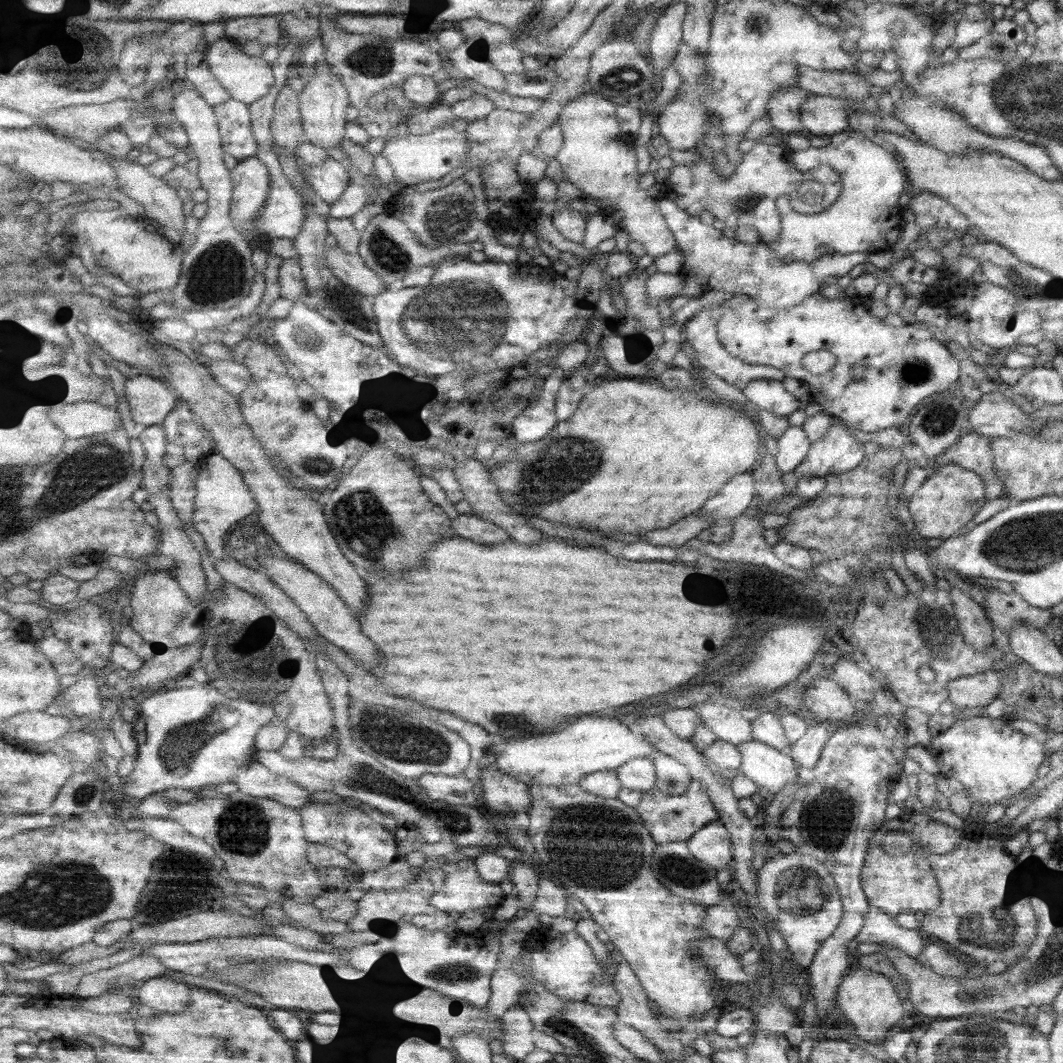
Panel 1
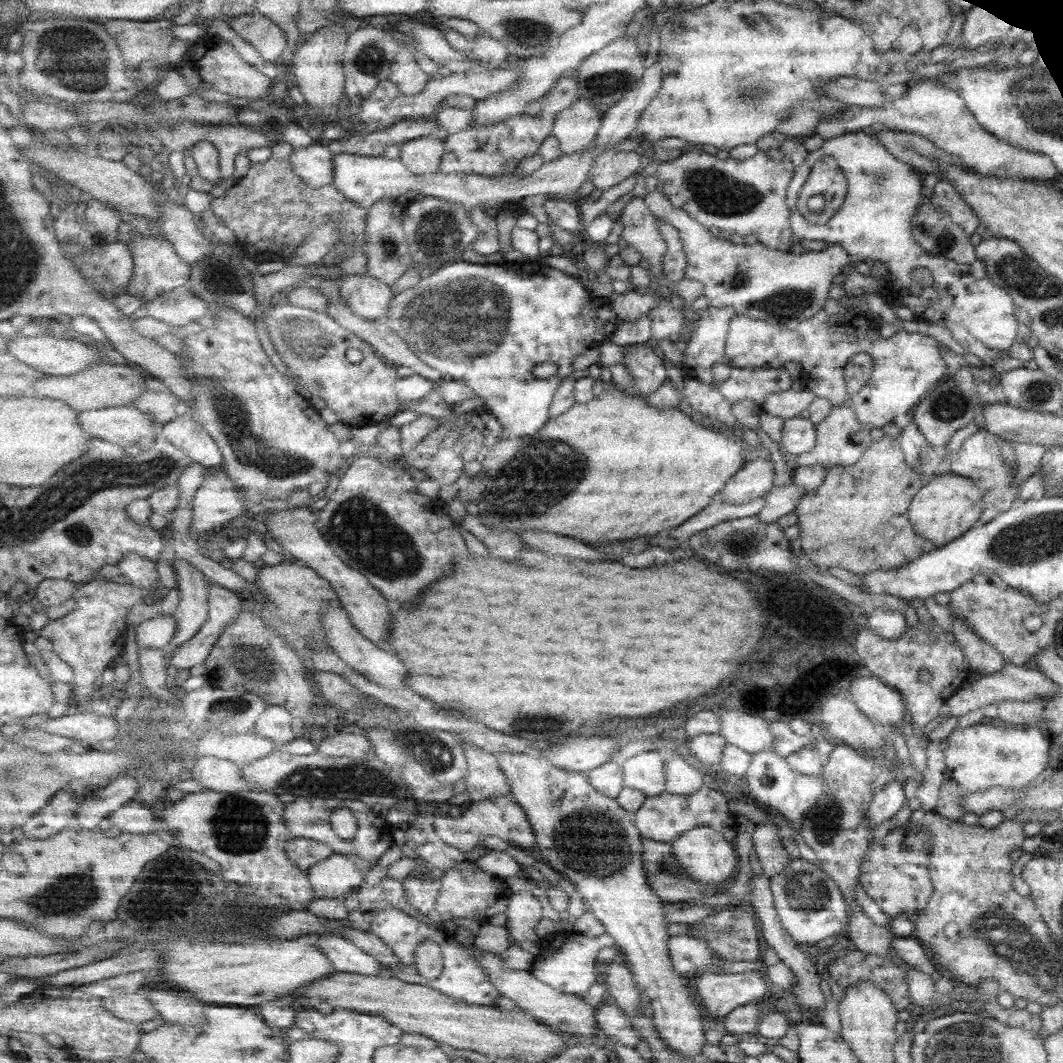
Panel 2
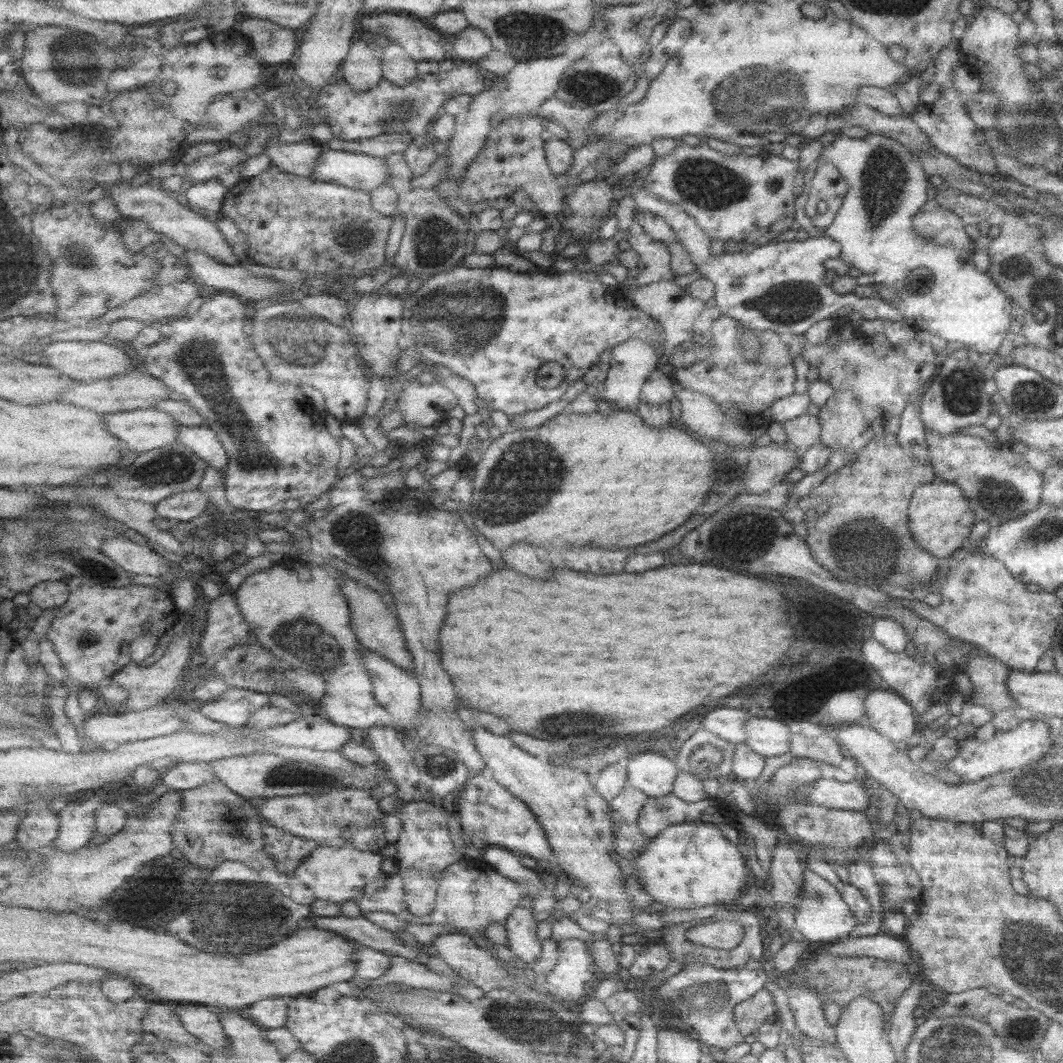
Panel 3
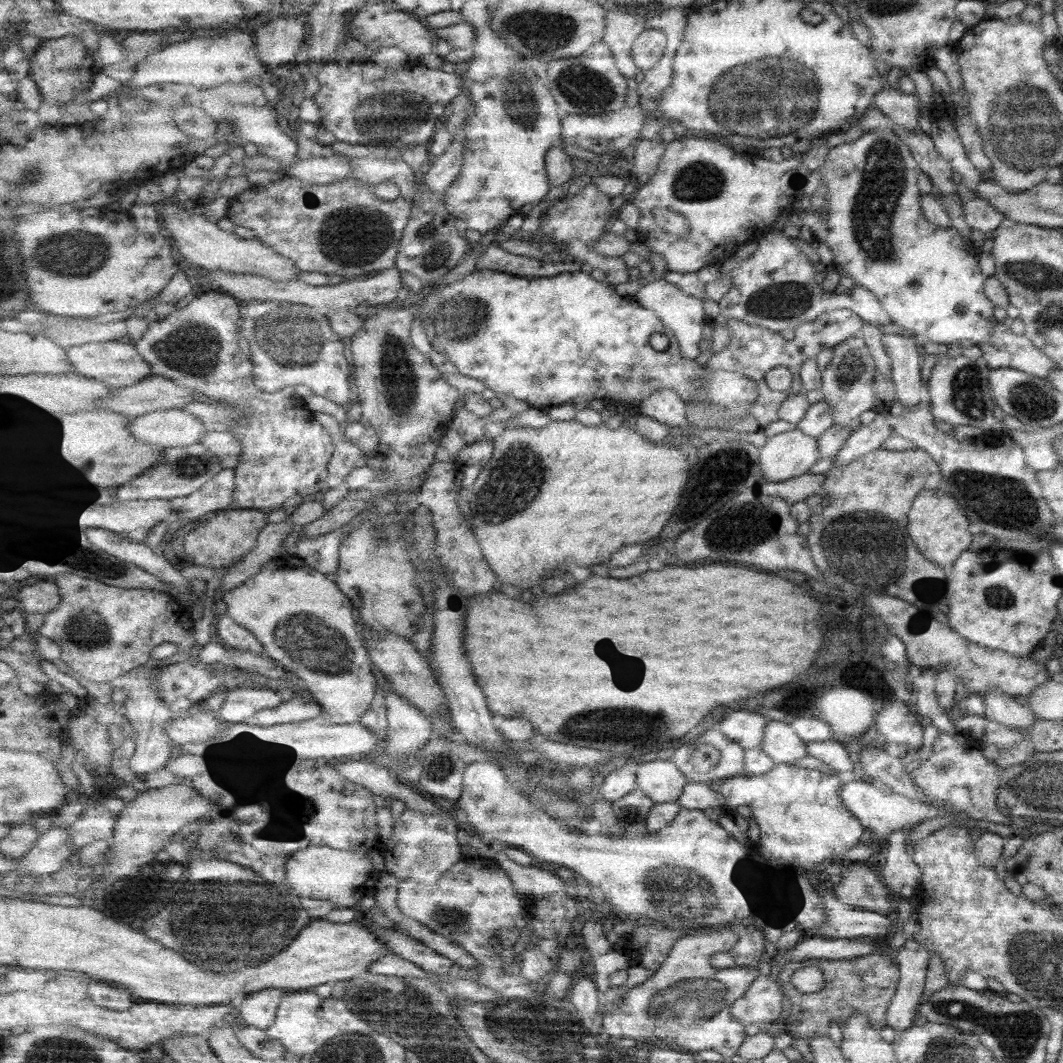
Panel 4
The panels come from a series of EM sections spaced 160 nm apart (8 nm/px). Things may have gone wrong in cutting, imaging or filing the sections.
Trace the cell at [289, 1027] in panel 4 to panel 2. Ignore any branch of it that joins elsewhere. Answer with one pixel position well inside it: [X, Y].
[359, 1036]

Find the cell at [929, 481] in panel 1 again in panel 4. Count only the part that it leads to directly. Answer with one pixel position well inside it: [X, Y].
[938, 527]

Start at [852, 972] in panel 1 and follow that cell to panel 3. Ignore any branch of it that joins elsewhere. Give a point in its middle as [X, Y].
[859, 1034]

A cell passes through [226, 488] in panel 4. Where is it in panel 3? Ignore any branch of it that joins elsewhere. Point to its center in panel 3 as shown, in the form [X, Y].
[185, 507]

